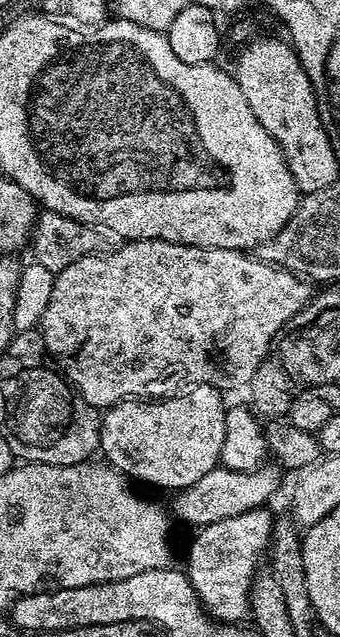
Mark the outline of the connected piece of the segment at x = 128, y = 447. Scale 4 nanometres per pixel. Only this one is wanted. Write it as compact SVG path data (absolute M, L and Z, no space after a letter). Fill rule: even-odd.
M206 383L167 399L123 399L104 408L100 454L104 462L130 480L166 487L169 493L182 491L221 462L227 410L221 399L222 392Z

